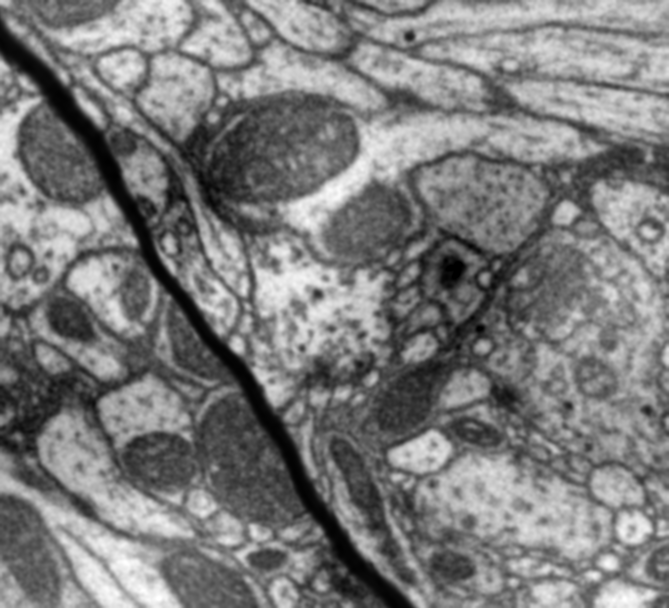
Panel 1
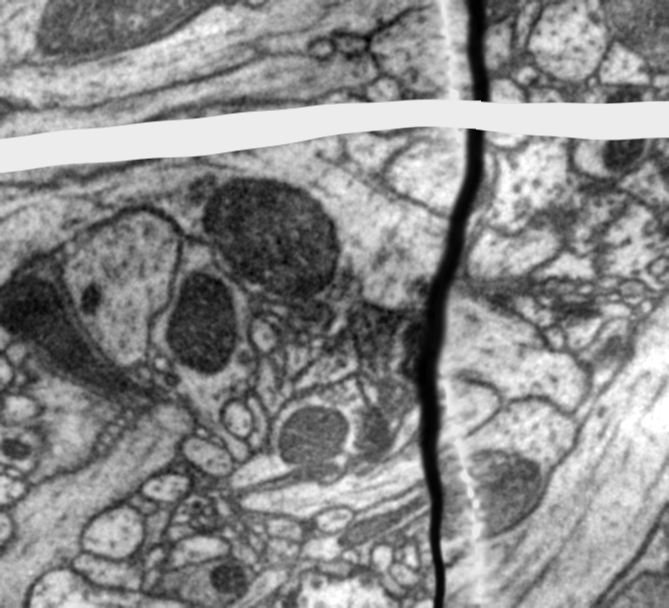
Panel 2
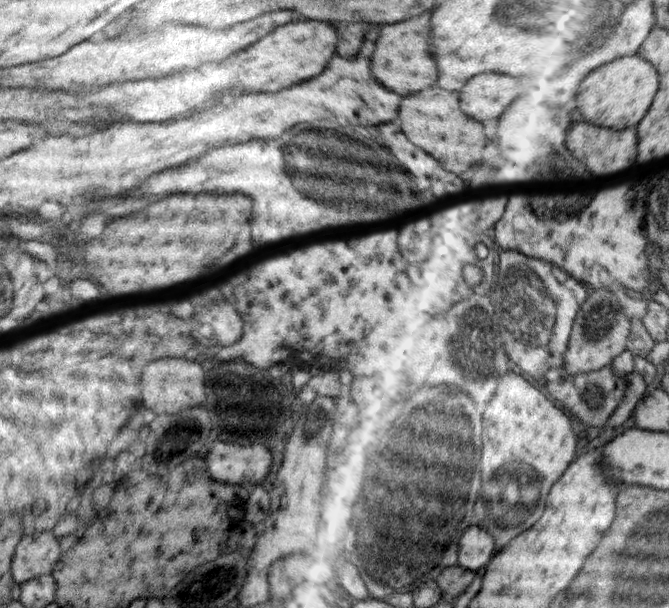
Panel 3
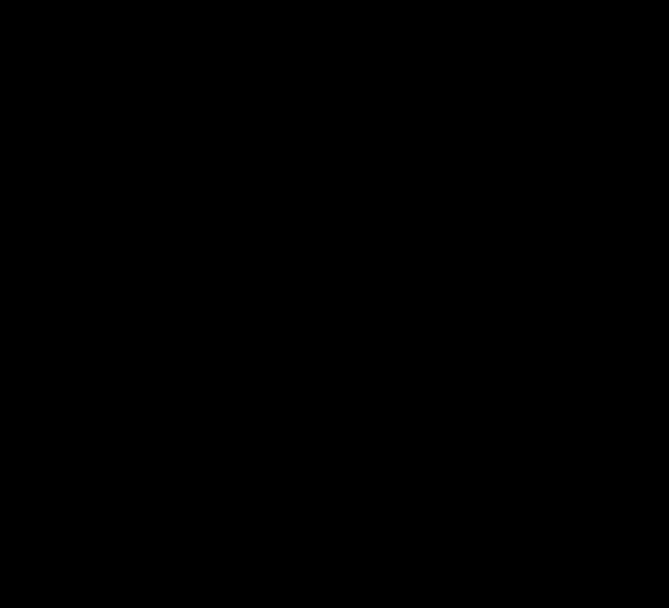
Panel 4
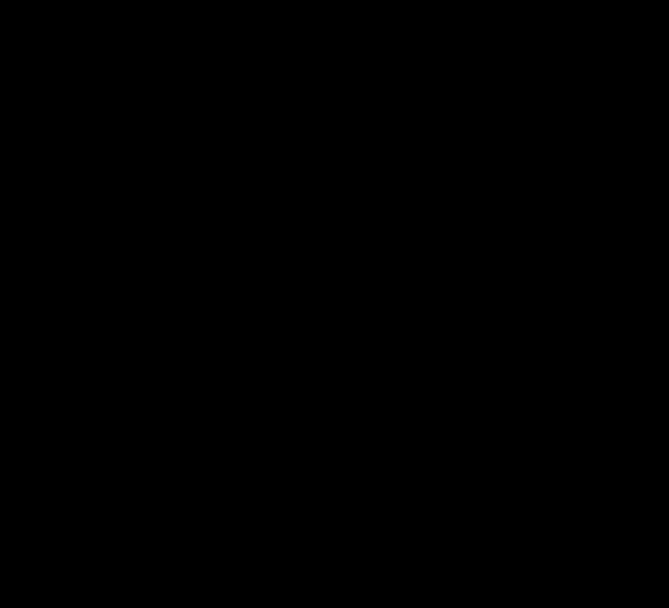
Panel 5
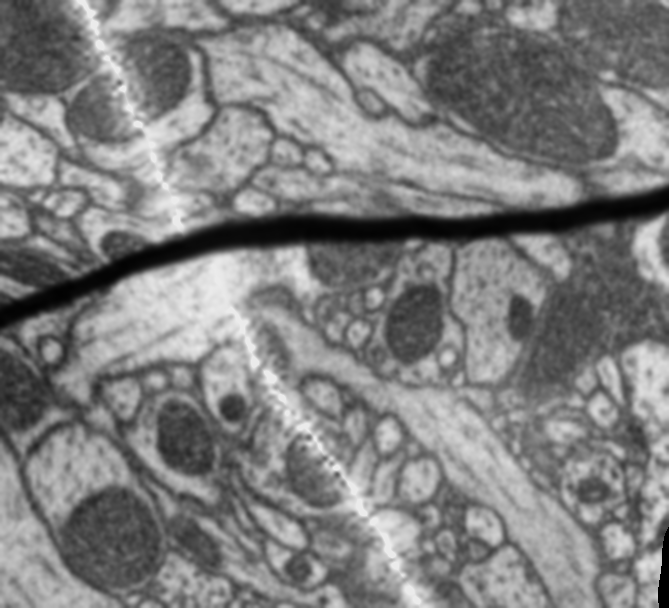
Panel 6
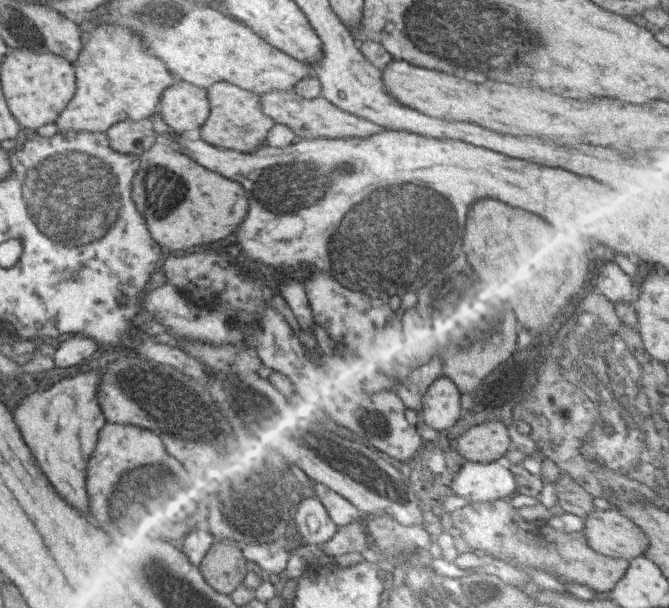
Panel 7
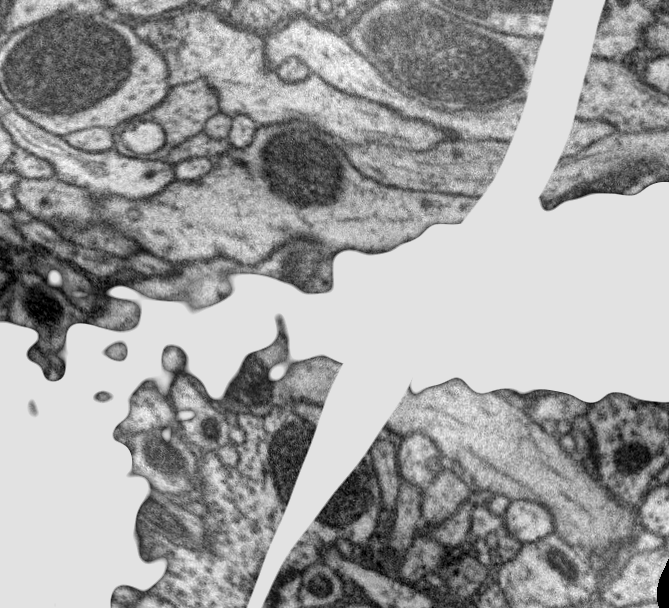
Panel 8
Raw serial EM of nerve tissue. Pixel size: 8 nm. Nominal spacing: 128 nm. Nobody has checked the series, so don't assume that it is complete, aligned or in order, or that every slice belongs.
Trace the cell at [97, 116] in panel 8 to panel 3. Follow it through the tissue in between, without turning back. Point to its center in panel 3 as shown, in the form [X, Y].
[613, 154]

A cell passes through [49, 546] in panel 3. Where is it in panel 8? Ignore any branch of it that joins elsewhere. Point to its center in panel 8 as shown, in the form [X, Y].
[545, 576]

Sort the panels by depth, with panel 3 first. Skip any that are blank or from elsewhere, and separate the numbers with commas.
3, 1, 7, 2, 6, 8

